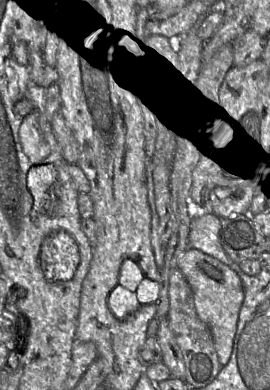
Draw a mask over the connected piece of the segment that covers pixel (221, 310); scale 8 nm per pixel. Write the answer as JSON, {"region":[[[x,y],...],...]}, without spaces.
{"region":[[[188,248],[182,254],[177,267],[192,289],[196,312],[210,328],[219,362],[224,367],[232,354],[239,312],[244,300],[242,281],[229,266],[195,248]]]}

